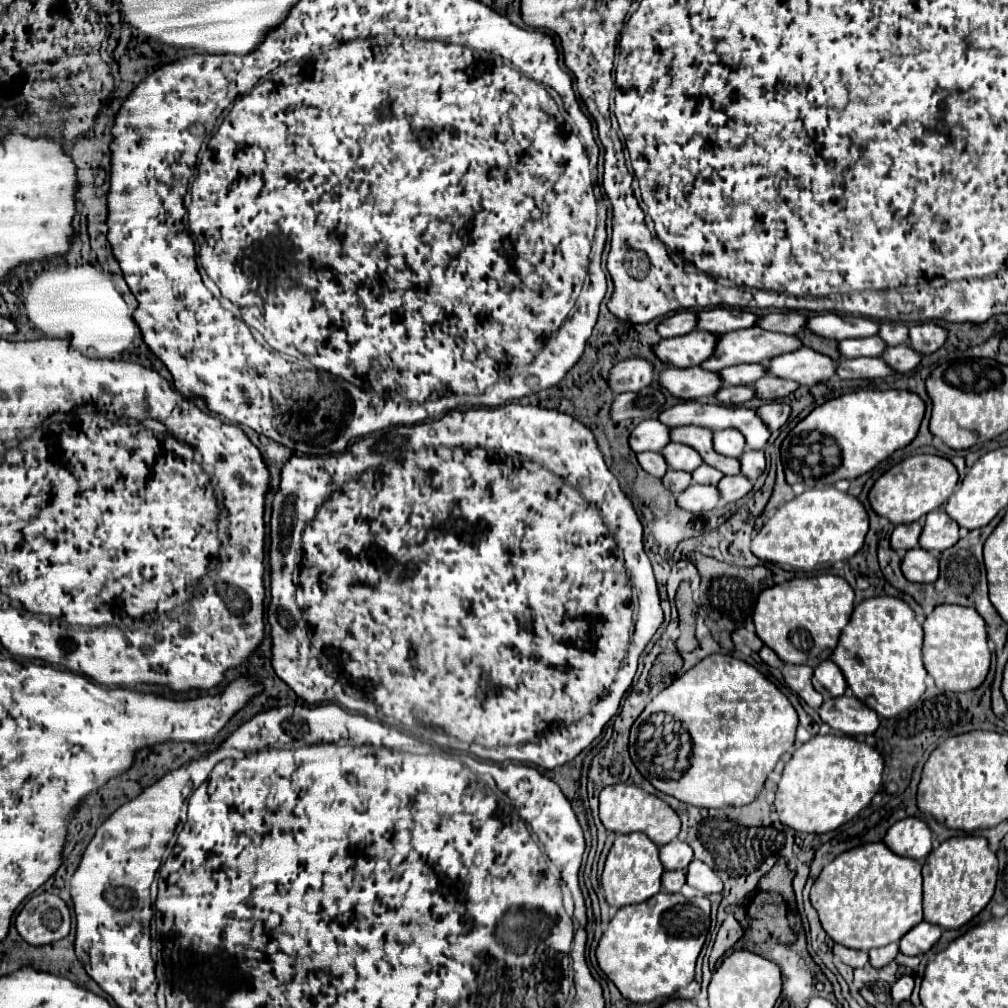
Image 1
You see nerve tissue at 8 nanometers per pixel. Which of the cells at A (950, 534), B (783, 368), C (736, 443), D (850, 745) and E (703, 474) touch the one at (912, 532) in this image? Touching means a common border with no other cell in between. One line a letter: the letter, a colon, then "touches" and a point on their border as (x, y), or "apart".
A: touches (919, 536)
B: apart
C: apart
D: apart
E: apart

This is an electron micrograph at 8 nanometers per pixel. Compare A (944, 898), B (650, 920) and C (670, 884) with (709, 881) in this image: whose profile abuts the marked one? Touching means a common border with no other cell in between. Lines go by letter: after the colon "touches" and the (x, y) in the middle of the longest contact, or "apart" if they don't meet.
A: apart
B: touches (695, 896)
C: touches (684, 883)

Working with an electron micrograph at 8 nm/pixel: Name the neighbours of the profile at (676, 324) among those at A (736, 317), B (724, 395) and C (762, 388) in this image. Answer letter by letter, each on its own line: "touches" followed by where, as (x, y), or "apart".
A: touches (695, 319)
B: apart
C: apart

